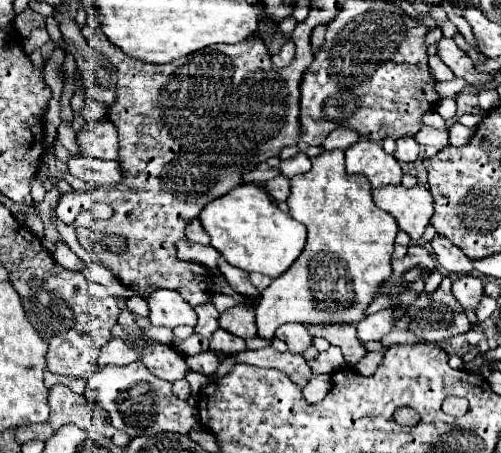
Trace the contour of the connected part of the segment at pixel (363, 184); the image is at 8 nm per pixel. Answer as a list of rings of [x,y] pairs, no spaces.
[[[343,150],[323,152],[311,158],[313,168],[305,174],[291,178],[291,196],[287,198],[289,214],[307,228],[307,244],[303,254],[293,262],[291,270],[281,274],[263,290],[261,300],[255,308],[257,312],[257,336],[263,340],[273,340],[277,326],[285,322],[301,324],[357,324],[365,314],[365,308],[375,298],[377,290],[391,276],[391,254],[395,246],[397,226],[395,220],[379,210],[371,196],[371,186],[367,178],[359,174],[347,174]]]

